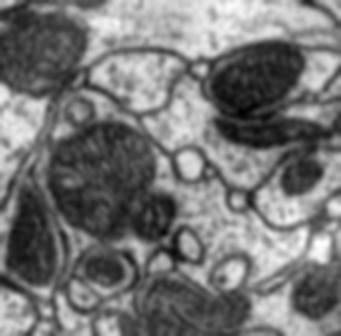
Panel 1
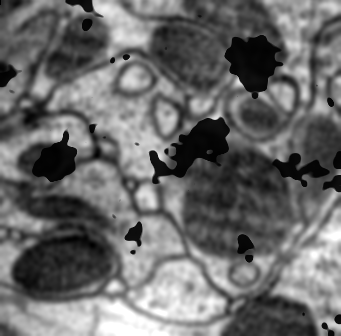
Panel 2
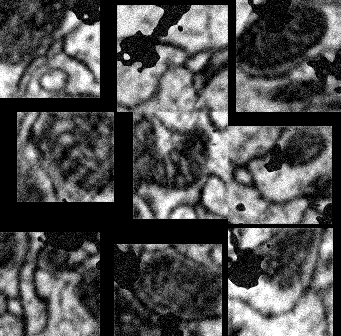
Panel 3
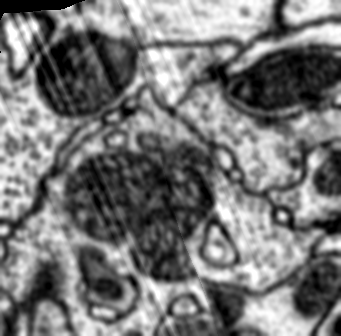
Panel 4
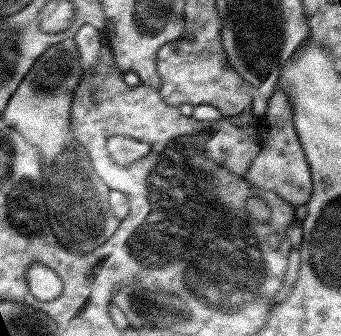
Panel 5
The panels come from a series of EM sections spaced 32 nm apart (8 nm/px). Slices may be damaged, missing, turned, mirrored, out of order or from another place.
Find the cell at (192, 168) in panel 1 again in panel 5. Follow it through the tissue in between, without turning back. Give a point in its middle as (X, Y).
(208, 111)

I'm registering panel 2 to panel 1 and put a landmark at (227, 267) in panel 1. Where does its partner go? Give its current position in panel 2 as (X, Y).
(134, 88)

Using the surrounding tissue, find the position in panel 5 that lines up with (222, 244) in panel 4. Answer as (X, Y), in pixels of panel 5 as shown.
(127, 146)

